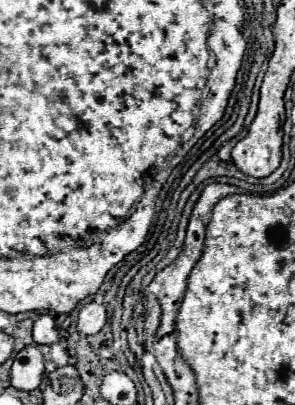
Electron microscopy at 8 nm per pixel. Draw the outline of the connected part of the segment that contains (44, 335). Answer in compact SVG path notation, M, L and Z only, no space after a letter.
M40 315L34 321L34 329L32 329L32 337L36 343L40 345L52 345L58 341L58 329L56 323L50 315Z

